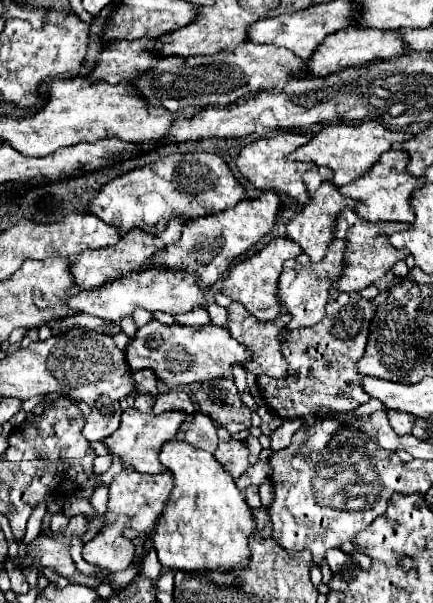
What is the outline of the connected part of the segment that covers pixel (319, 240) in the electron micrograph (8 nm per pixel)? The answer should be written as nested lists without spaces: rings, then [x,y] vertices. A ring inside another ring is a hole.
[[[312,167],[304,173],[304,183],[308,187],[308,193],[312,201],[286,225],[286,233],[292,241],[296,241],[304,253],[310,257],[312,263],[318,263],[324,259],[324,253],[328,253],[328,245],[334,241],[334,229],[336,229],[336,217],[344,209],[354,209],[356,201],[350,197],[344,197],[336,185],[332,185],[332,169],[326,167]]]

